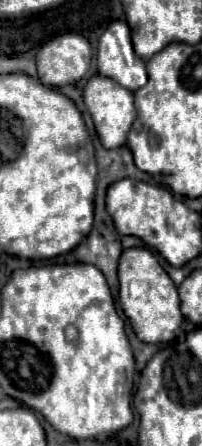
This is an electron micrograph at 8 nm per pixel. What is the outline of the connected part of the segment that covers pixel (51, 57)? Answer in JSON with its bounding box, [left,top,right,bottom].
[37,34,91,86]

